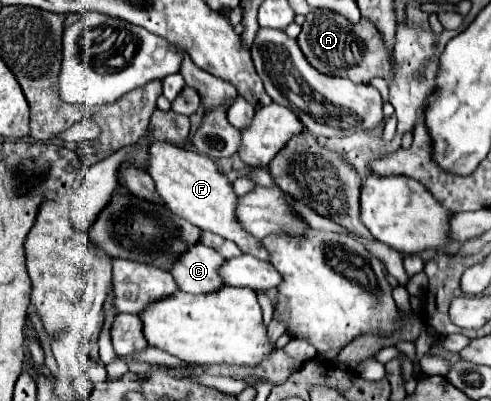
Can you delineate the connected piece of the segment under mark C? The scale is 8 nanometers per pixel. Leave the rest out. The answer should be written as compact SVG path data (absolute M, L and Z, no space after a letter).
M204 244L192 246L186 254L180 256L180 260L170 270L180 290L190 294L206 294L206 292L218 292L218 288L224 288L224 280L220 276L220 266L226 260L218 256L212 248Z

